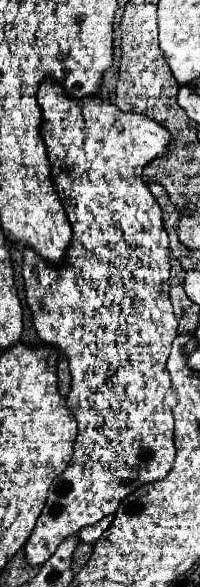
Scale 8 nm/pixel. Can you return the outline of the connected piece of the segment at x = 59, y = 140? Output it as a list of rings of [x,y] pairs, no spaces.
[[[50,78],[42,80],[36,98],[42,108],[40,134],[48,150],[48,160],[52,162],[56,192],[62,198],[72,226],[72,240],[64,262],[58,266],[48,264],[38,252],[26,248],[22,252],[22,276],[38,336],[44,342],[62,348],[68,356],[72,390],[66,400],[70,412],[78,420],[78,438],[74,456],[68,468],[52,482],[46,506],[26,542],[26,558],[32,566],[44,564],[66,536],[102,520],[102,516],[114,514],[118,504],[136,488],[162,480],[170,472],[176,454],[172,408],[178,404],[166,370],[170,346],[178,334],[178,320],[172,314],[168,298],[168,234],[162,226],[158,202],[150,196],[144,180],[140,180],[142,168],[168,152],[172,136],[152,118],[122,112],[100,96],[82,100],[68,98],[64,88]]]

